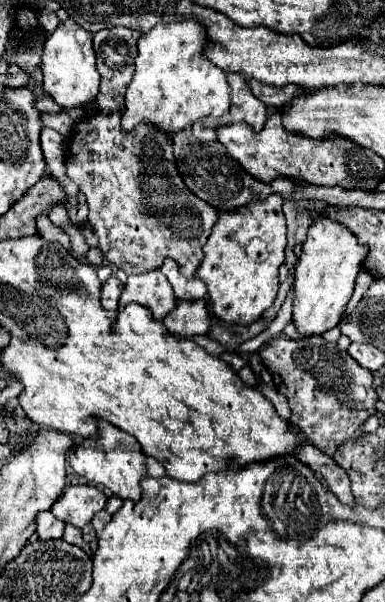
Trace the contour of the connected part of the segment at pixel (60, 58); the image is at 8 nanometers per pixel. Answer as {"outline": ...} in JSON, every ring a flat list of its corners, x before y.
{"outline":[[66,19,60,23,44,43,44,55,40,69,44,73,44,91,52,95,52,99,60,107,78,107,98,95,100,73,96,71,96,55,92,49,92,33,86,33,74,19]]}

